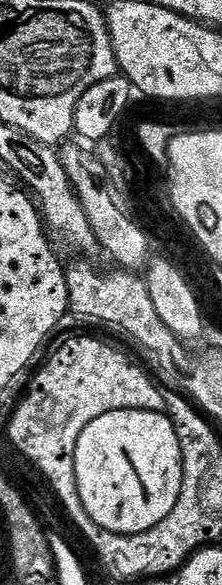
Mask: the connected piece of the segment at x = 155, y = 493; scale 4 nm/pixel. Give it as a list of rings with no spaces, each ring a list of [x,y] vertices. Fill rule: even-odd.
[[[114,410],[94,418],[78,440],[76,481],[86,514],[107,532],[133,536],[158,526],[174,510],[184,486],[182,450],[171,415]]]

